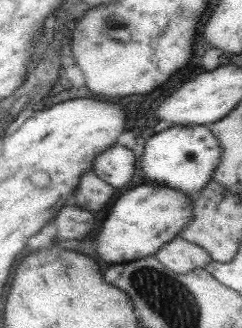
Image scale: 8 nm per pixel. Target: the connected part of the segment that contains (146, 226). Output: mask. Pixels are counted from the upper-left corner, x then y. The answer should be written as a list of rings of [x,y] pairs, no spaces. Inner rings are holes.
[[[154,182],[138,185],[130,189],[130,193],[126,191],[116,204],[110,207],[100,232],[96,232],[94,247],[99,254],[97,260],[103,265],[116,266],[154,256],[163,245],[172,241],[190,225],[194,201],[200,195],[201,192],[196,192],[193,197],[173,187],[161,186]]]

